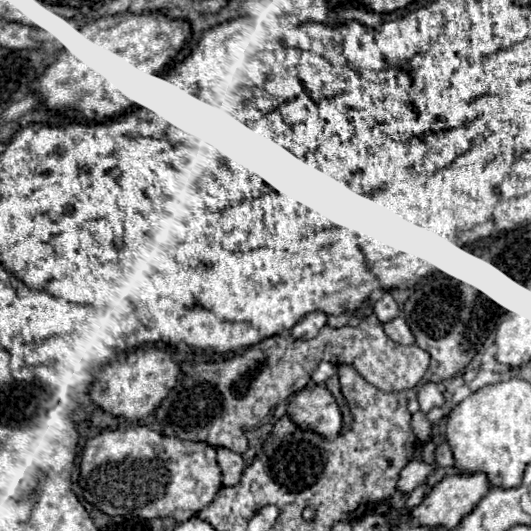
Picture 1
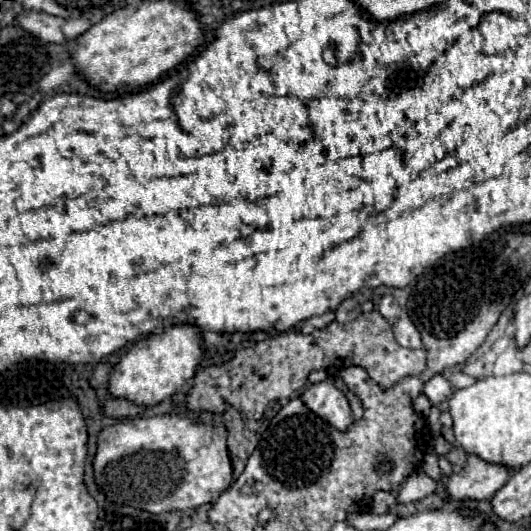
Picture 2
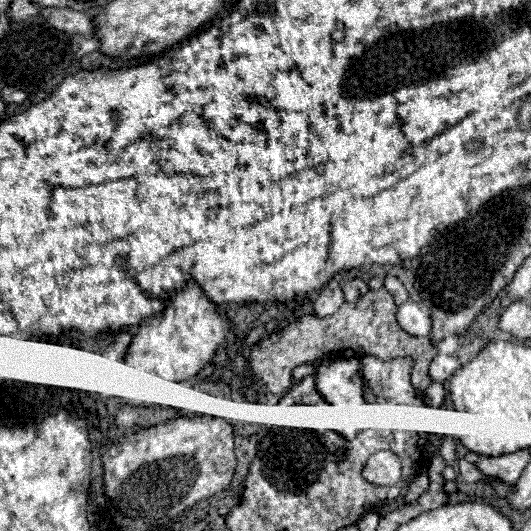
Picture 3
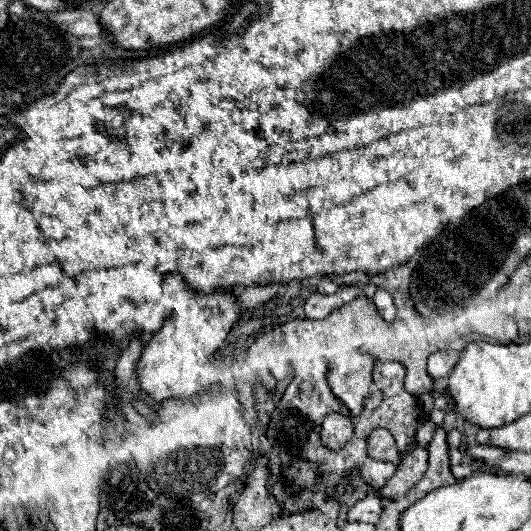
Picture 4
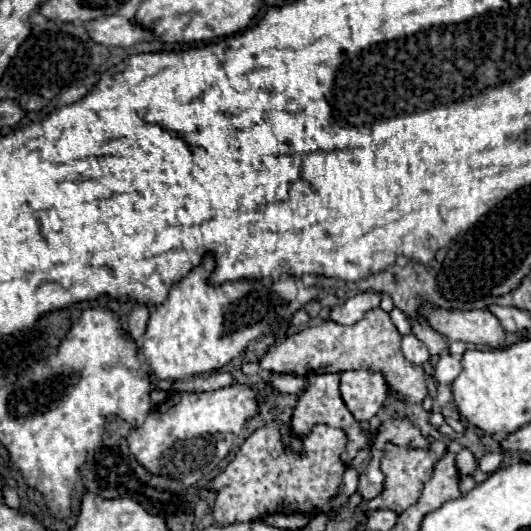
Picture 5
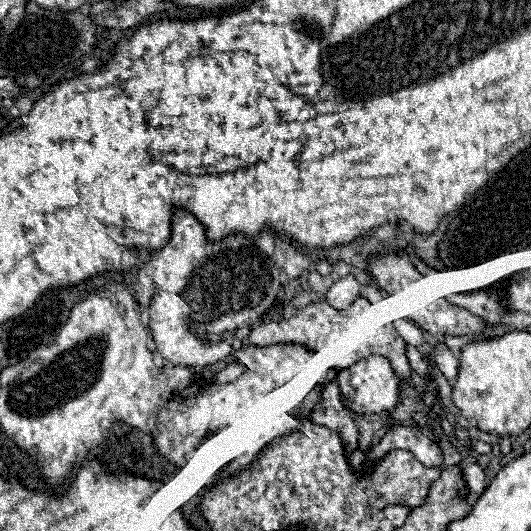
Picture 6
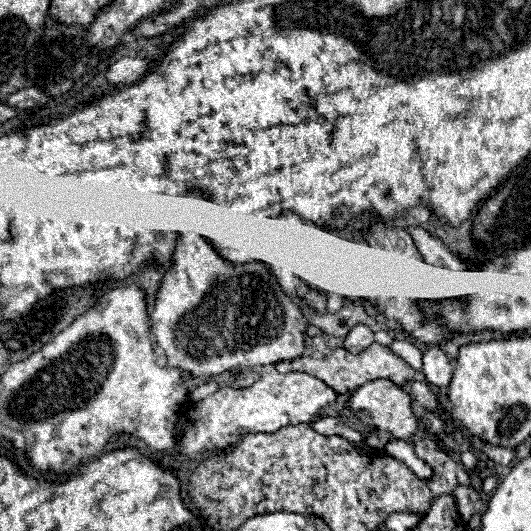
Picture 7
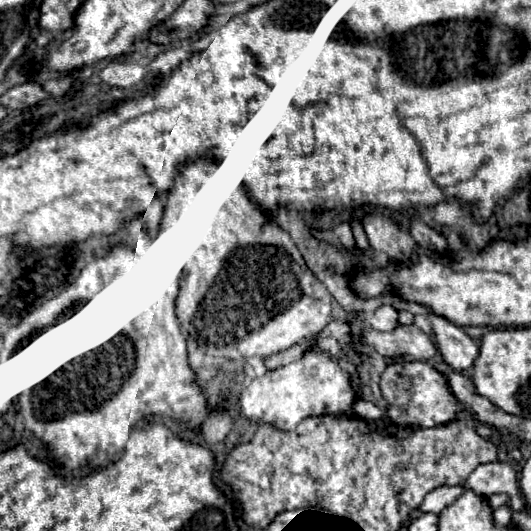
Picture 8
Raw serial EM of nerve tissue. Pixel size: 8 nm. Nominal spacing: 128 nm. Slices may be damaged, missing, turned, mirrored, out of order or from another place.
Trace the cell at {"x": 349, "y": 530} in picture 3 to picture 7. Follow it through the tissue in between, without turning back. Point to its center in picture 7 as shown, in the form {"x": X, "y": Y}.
{"x": 400, "y": 523}

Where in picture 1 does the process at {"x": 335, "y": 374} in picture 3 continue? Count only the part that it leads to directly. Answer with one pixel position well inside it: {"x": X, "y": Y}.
{"x": 313, "y": 408}

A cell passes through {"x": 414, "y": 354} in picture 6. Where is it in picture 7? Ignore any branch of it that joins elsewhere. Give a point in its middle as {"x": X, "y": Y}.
{"x": 426, "y": 398}

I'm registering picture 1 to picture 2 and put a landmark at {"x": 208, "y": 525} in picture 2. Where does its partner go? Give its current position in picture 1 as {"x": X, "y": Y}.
{"x": 206, "y": 528}

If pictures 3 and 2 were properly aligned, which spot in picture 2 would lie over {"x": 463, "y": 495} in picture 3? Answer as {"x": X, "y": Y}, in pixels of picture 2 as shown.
{"x": 464, "y": 491}

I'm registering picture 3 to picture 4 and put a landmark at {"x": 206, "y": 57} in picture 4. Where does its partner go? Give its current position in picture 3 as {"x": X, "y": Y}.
{"x": 224, "y": 40}

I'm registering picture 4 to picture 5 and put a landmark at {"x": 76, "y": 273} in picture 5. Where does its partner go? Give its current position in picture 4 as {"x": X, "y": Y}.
{"x": 79, "y": 285}

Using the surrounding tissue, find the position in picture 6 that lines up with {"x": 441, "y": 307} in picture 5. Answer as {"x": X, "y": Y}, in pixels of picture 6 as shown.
{"x": 440, "y": 308}

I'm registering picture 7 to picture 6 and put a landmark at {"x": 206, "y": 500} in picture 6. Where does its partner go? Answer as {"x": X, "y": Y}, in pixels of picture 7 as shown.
{"x": 190, "y": 491}

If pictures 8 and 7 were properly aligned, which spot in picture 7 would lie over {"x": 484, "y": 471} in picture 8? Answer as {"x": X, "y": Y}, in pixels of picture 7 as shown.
{"x": 462, "y": 495}

